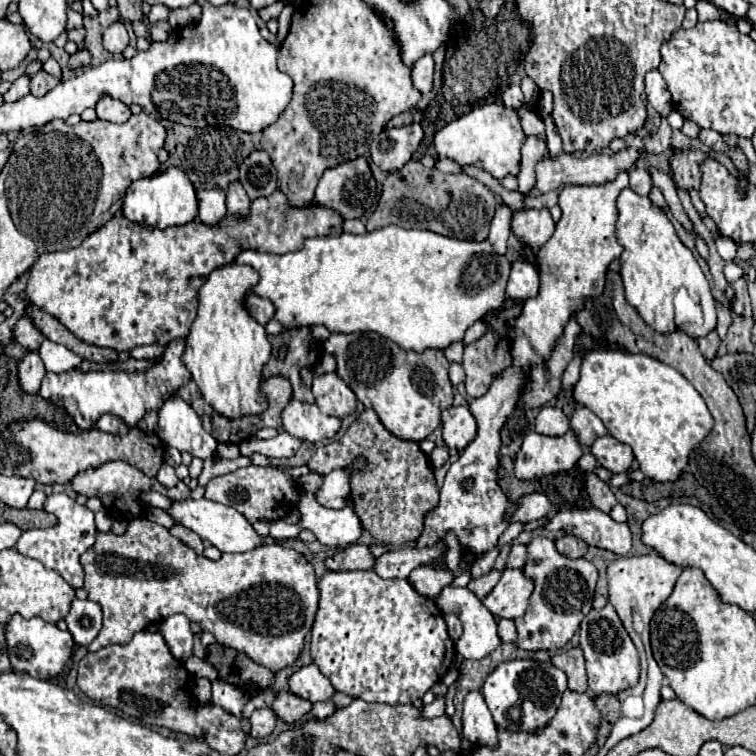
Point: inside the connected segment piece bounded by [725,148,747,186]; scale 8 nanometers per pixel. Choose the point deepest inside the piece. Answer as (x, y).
(737, 157)

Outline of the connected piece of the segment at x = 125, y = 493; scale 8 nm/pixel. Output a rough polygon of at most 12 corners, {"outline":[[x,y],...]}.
{"outline":[[107,462],[73,478],[77,494],[99,498],[113,518],[143,514],[141,494],[171,500],[189,492],[183,482],[167,490],[127,464]]}

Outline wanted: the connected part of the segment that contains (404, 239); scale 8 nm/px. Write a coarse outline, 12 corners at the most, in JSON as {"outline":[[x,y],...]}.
{"outline":[[487,240],[243,250],[285,328],[445,350],[505,300]]}

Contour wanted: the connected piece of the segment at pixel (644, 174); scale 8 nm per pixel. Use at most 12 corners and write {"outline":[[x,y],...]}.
{"outline":[[645,168],[629,170],[629,188],[647,196],[653,188]]}

